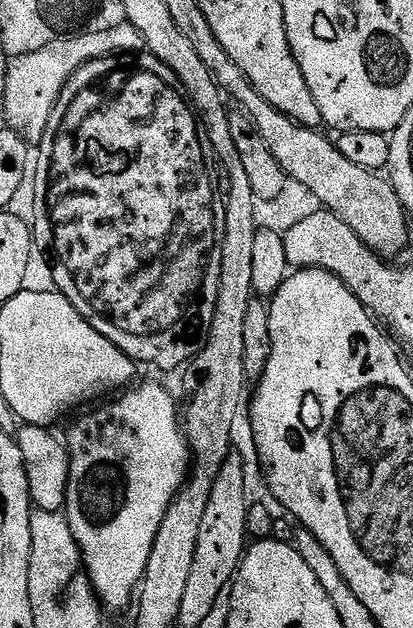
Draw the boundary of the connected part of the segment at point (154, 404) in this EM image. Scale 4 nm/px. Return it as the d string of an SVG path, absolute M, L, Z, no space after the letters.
M160 386L132 389L125 389L117 402L101 410L89 409L84 412L89 414L81 413L81 418L69 428L66 437L70 476L63 513L70 524L70 532L74 532L83 569L100 597L101 606L108 612L133 605L134 591L144 579L150 548L154 548L154 536L158 536L158 528L162 528L170 504L190 473L188 439L182 429L177 399L175 402Z

